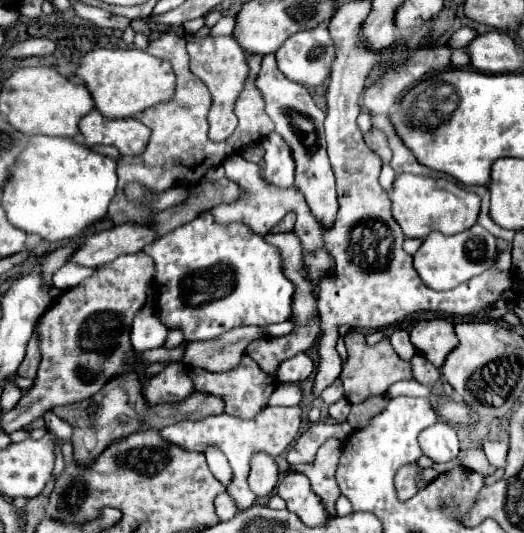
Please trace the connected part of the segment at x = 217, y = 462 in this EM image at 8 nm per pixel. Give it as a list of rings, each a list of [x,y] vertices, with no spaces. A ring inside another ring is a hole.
[[[209,448],[209,452],[205,452],[205,458],[207,458],[207,464],[209,464],[211,472],[215,474],[215,478],[223,486],[227,486],[227,482],[231,480],[231,468],[229,468],[225,454],[219,448]]]

